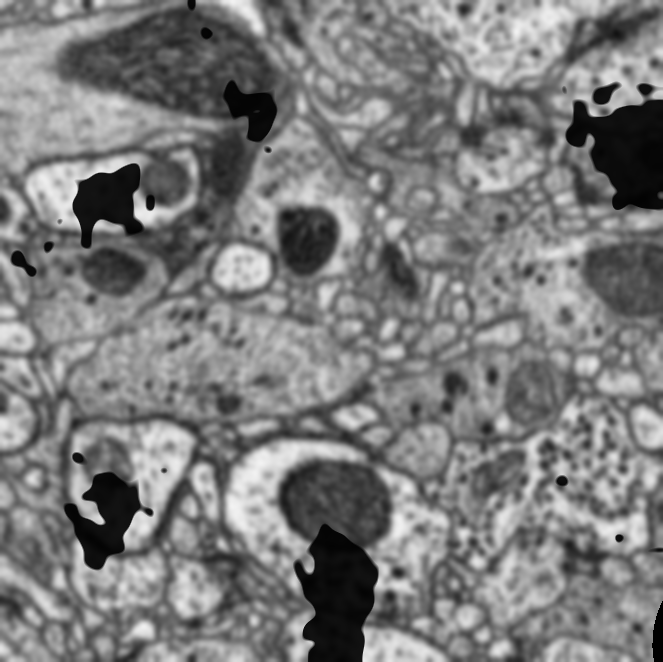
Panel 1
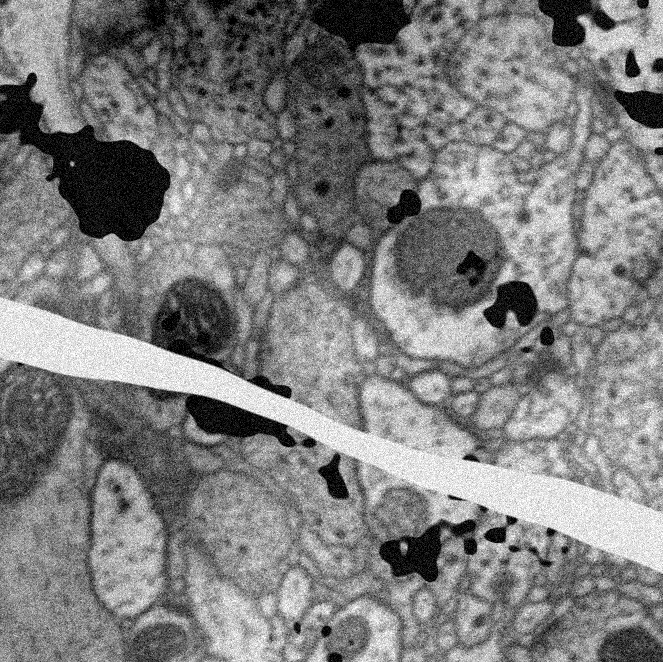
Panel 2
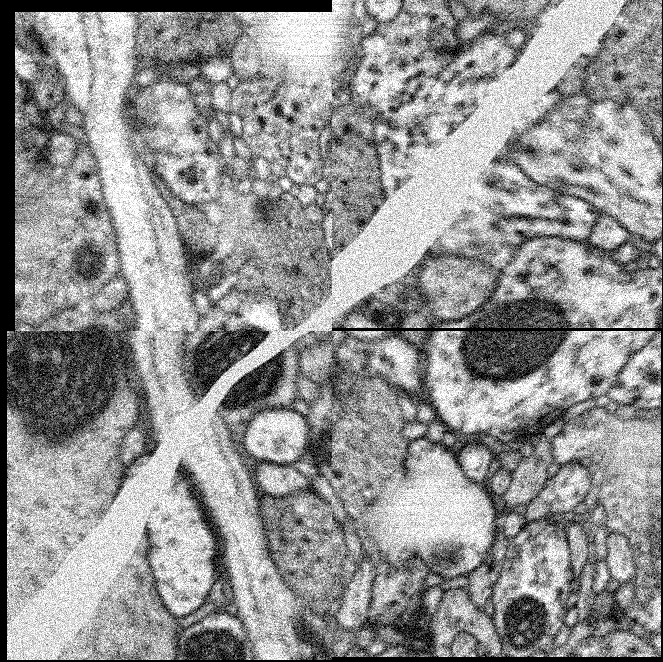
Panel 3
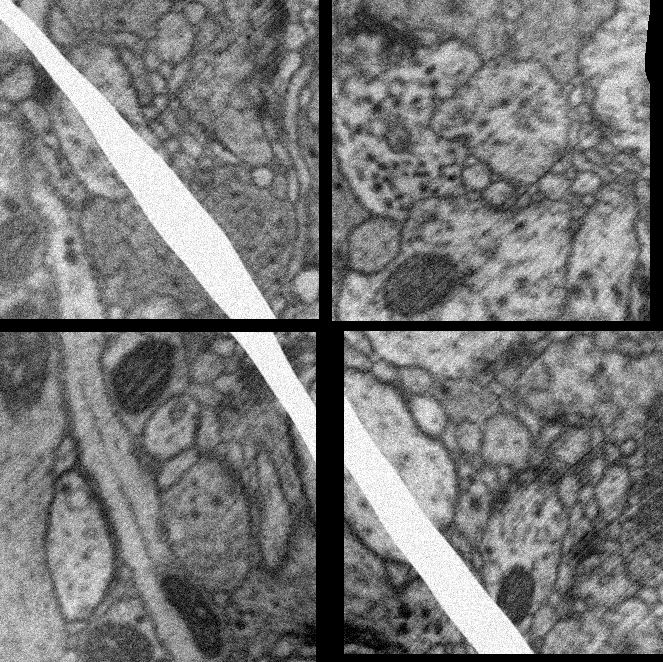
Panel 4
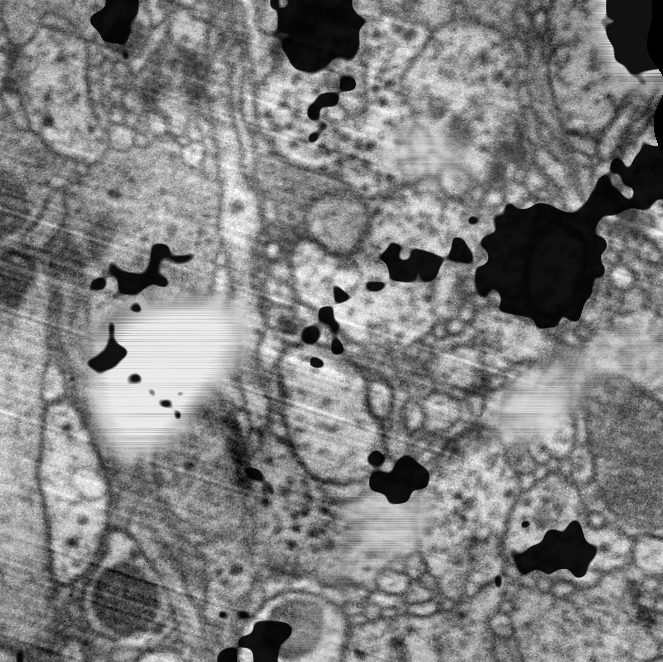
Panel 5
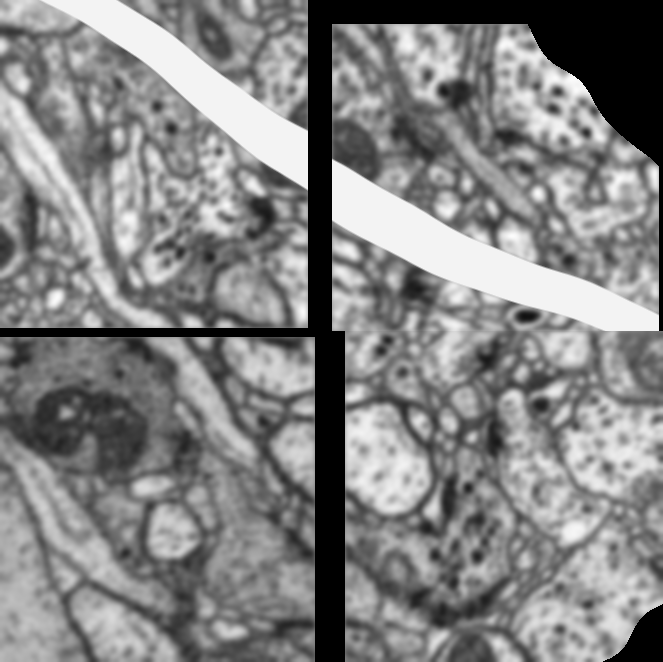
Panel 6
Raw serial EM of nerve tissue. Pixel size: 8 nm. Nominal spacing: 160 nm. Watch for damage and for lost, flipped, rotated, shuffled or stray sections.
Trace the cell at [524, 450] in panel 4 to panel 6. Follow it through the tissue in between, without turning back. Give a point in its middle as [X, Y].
[464, 398]

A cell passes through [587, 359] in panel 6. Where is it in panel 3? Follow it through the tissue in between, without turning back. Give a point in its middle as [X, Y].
[620, 558]

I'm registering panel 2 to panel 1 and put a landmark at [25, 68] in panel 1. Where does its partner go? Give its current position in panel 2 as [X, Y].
[7, 619]

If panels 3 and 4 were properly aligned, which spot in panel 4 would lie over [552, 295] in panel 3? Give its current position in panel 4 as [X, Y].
[444, 234]

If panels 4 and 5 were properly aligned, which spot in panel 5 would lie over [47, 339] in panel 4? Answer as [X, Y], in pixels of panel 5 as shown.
[32, 282]

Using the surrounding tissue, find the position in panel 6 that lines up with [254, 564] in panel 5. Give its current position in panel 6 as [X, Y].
[404, 630]

